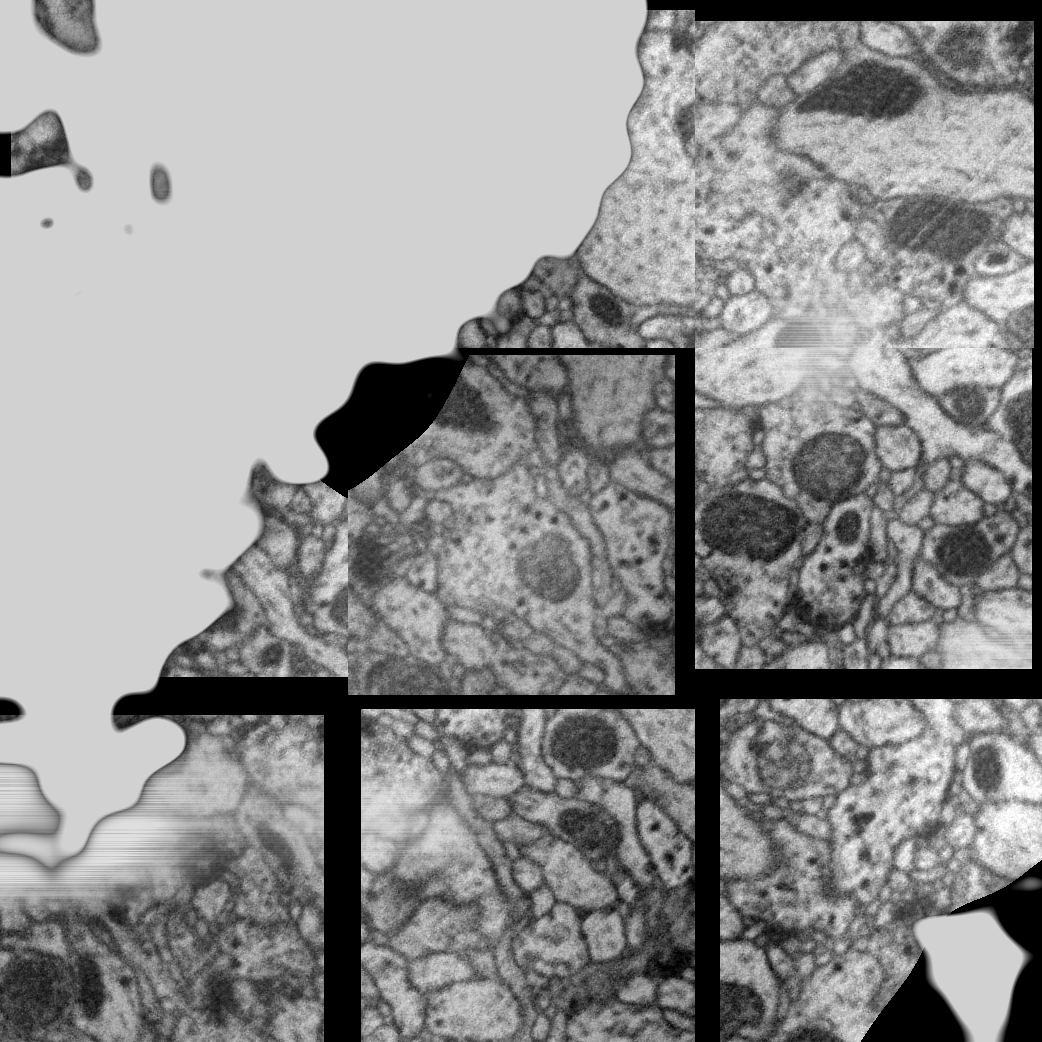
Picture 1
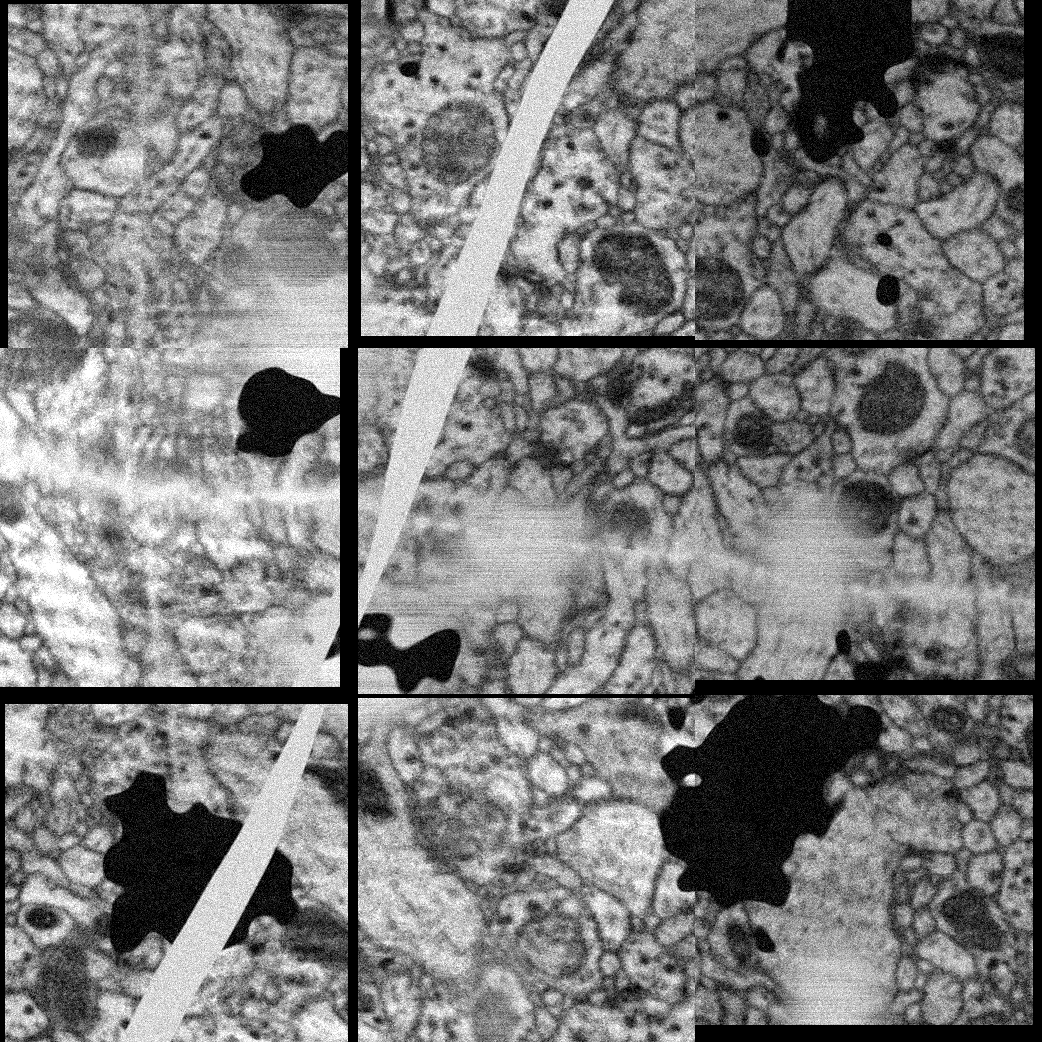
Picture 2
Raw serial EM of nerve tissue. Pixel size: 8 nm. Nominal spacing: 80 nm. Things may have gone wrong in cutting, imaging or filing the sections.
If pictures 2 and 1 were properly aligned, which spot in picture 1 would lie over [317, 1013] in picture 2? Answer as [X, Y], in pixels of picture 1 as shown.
[971, 284]

